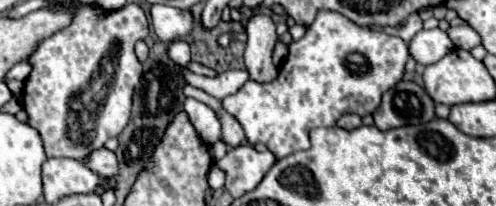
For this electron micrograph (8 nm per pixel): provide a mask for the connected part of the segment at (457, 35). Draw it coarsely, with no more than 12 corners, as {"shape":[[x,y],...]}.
{"shape":[[450,26],[446,32],[456,48],[472,50],[480,44],[470,26]]}

